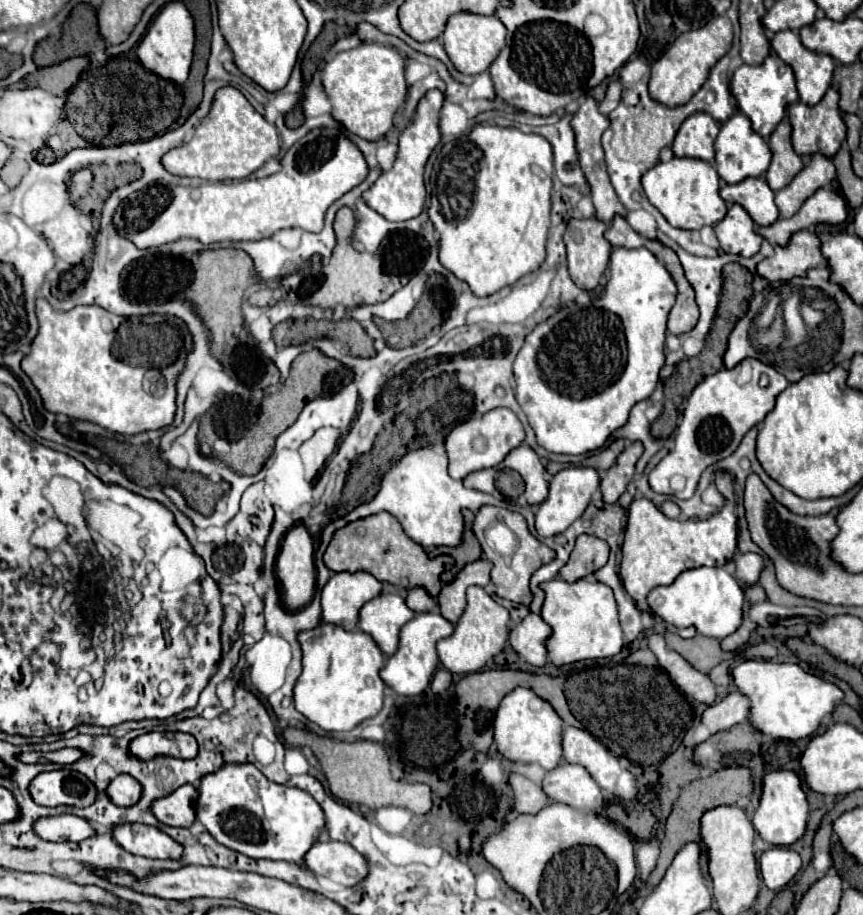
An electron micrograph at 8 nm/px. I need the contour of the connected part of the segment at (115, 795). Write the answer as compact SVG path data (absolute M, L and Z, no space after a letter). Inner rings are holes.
M120 775L108 785L108 795L118 807L132 807L140 801L142 785L132 775Z

